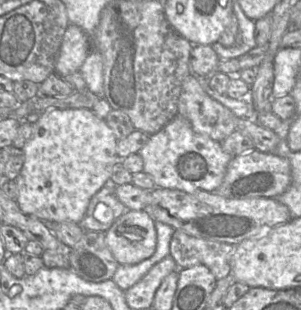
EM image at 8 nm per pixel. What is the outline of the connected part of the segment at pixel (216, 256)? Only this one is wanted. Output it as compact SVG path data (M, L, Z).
M175 230L170 243L170 255L179 269L205 265L216 280L231 272L231 259L236 245L211 241Z

